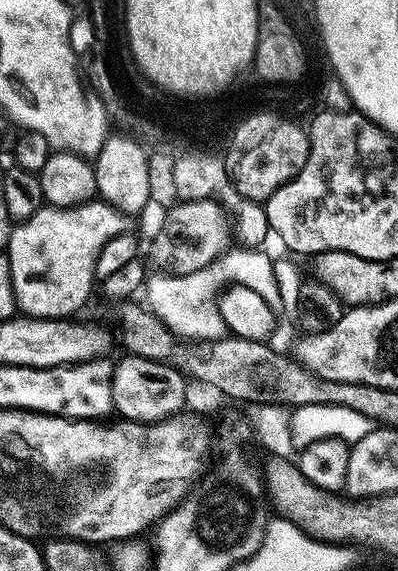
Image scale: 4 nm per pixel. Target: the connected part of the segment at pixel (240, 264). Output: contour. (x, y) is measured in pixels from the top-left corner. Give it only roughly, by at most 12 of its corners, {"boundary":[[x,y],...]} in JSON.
{"boundary":[[231,248],[200,271],[149,274],[146,307],[184,340],[227,327],[214,296],[248,287],[285,318],[272,255]]}

